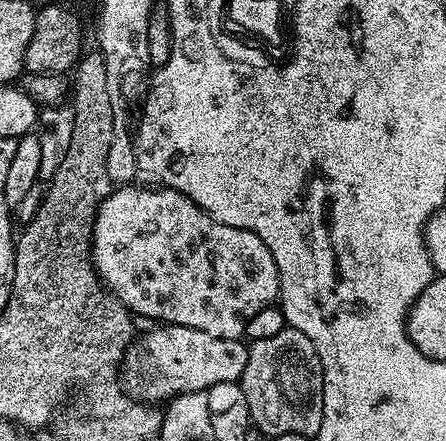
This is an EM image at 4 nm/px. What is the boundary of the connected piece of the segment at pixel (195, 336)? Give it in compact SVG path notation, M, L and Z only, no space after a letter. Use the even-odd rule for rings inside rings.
M171 325L153 327L156 327L153 331L146 332L144 336L141 334L133 342L122 364L123 382L137 400L149 399L152 402L149 404L160 405L188 391L207 392L214 385L235 383L242 377L248 361L247 342L210 337L210 333L202 333L202 329Z

